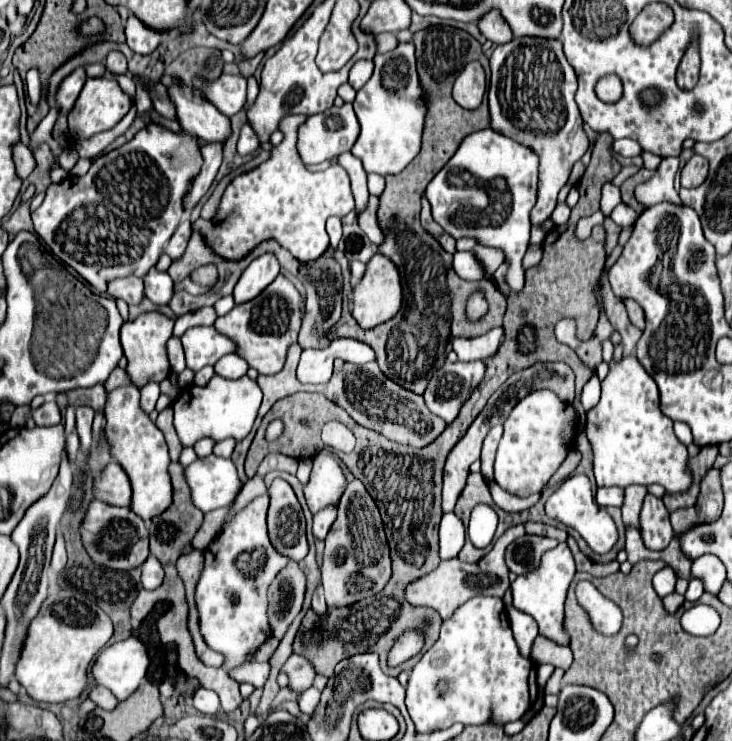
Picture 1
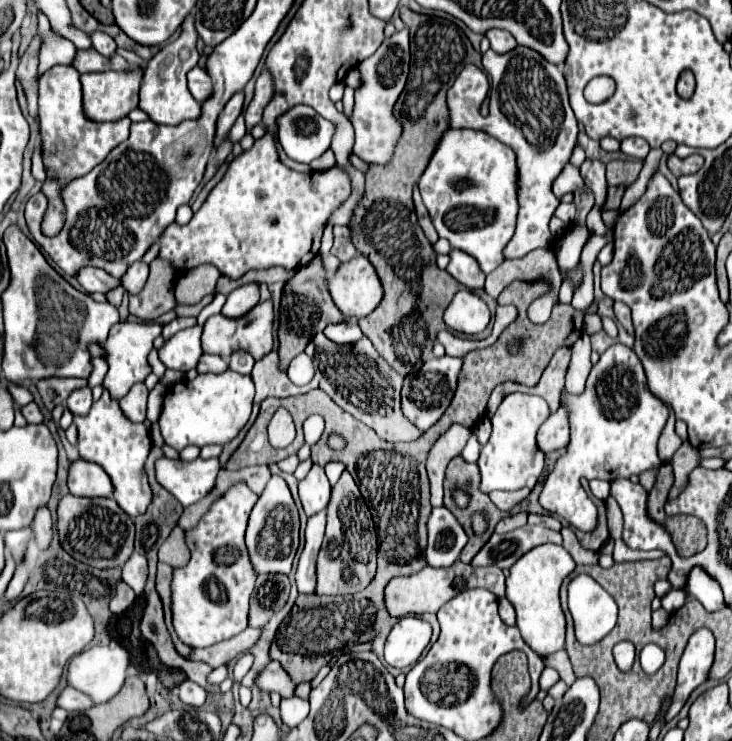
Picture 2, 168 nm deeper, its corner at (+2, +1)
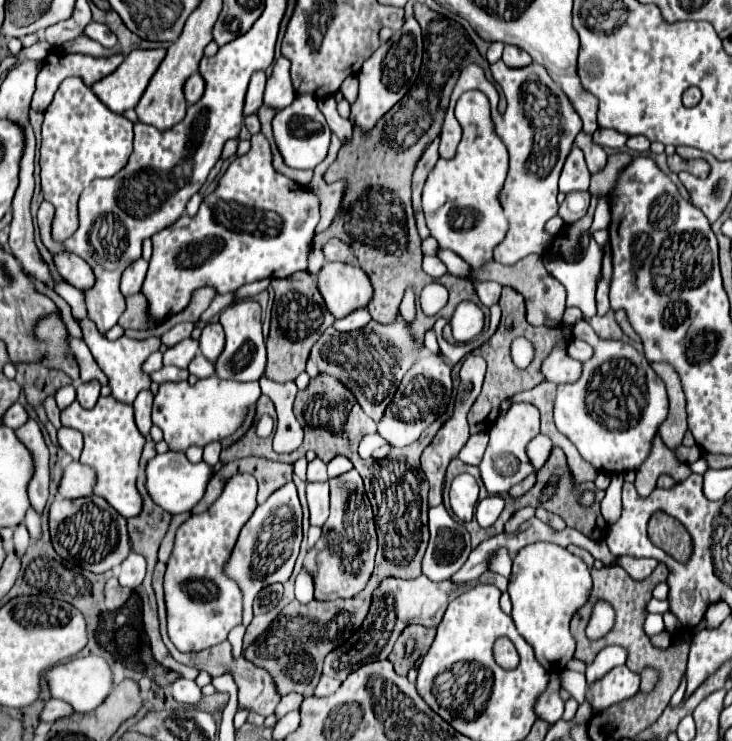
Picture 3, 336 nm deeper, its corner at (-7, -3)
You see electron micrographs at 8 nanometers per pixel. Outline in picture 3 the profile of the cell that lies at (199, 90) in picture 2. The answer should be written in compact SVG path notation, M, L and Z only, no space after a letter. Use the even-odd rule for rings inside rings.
M193 73L189 77L189 81L185 83L185 97L187 97L187 103L197 103L205 93L205 81L199 73Z

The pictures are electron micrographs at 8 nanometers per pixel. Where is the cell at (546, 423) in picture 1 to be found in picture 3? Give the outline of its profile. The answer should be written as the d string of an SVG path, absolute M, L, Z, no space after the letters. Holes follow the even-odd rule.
M513 403L509 407L509 411L495 421L495 425L489 431L491 439L489 439L487 451L479 465L481 479L491 495L503 495L513 485L521 483L527 475L537 473L537 469L533 467L533 463L527 457L527 443L539 435L539 425L541 425L539 409L531 403Z

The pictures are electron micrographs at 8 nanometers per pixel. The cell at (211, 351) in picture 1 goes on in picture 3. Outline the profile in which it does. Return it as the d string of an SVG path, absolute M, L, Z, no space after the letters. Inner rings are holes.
M183 339L181 343L169 347L163 355L163 363L165 365L175 365L179 369L187 369L189 361L193 361L193 357L199 353L199 341L197 339Z

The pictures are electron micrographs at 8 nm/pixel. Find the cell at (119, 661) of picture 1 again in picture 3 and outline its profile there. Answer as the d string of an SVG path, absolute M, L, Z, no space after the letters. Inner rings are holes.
M89 655L89 657L75 657L71 661L65 661L61 665L55 665L53 669L47 671L47 681L51 689L51 697L63 699L73 705L75 713L89 713L105 701L105 697L113 689L113 677L111 677L111 667L109 663L99 657L99 655Z

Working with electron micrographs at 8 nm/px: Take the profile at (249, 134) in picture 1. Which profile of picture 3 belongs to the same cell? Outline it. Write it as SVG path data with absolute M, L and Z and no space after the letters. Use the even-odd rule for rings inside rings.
M279 57L273 63L271 77L267 79L263 104L277 111L289 106L294 100L295 91L290 77L290 61Z

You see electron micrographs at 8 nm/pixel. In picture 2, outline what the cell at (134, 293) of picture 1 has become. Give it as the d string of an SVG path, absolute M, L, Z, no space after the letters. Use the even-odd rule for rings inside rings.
M82 267L76 273L76 279L88 293L106 293L108 289L112 289L112 285L120 285L120 279L108 277L108 273L104 273L104 269L98 267Z

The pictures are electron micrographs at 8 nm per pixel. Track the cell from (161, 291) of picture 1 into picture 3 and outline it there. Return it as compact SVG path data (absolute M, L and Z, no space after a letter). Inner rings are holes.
M139 259L135 263L131 263L123 277L121 277L121 293L125 297L133 295L133 293L139 293L141 291L141 285L145 281L145 273L147 273L147 261L145 259Z

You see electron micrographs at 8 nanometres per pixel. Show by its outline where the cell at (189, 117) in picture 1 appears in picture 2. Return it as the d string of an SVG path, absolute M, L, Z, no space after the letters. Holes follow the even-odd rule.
M190 13L182 23L182 33L176 41L164 45L146 65L144 83L140 87L140 103L138 107L150 117L150 121L158 125L178 125L186 119L196 119L200 115L200 103L188 93L186 73L198 65L200 53L196 49L198 33L194 29L194 15Z

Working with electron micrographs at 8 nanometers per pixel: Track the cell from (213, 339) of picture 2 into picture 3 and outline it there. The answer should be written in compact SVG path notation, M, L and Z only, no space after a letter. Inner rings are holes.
M211 321L203 327L203 333L201 333L201 339L199 339L199 345L201 345L201 353L213 363L217 361L217 357L221 355L221 349L225 347L225 333L223 333L223 327L219 321Z

